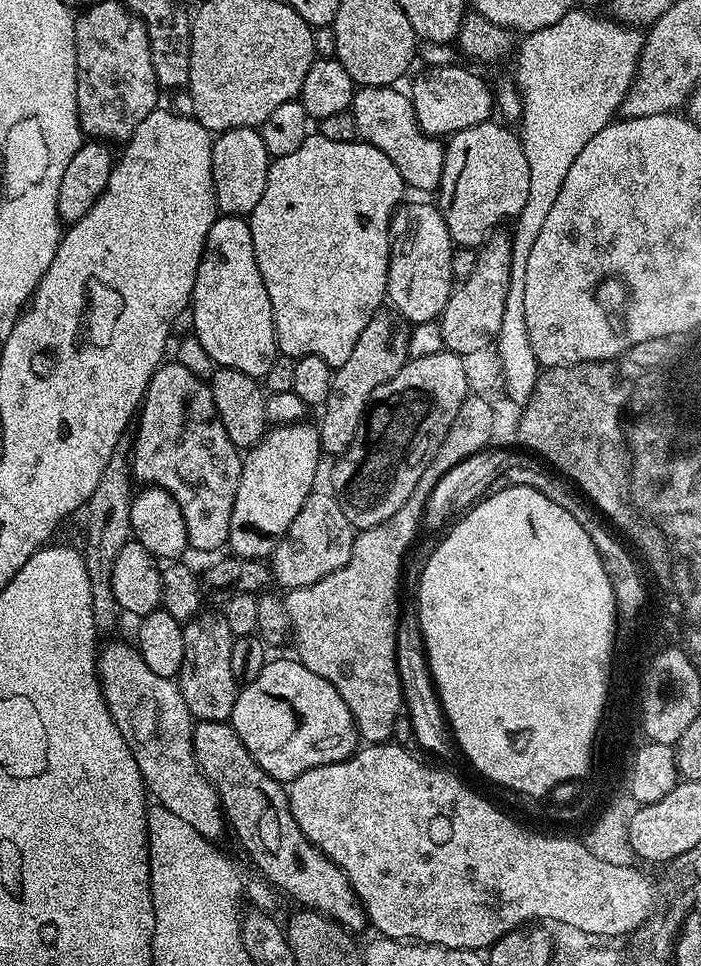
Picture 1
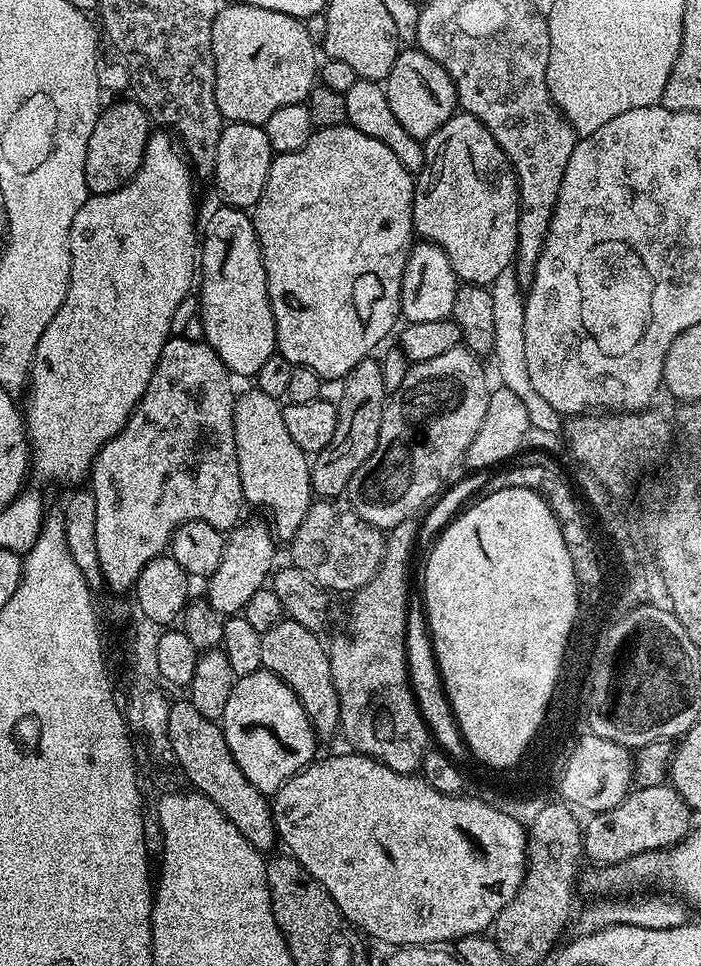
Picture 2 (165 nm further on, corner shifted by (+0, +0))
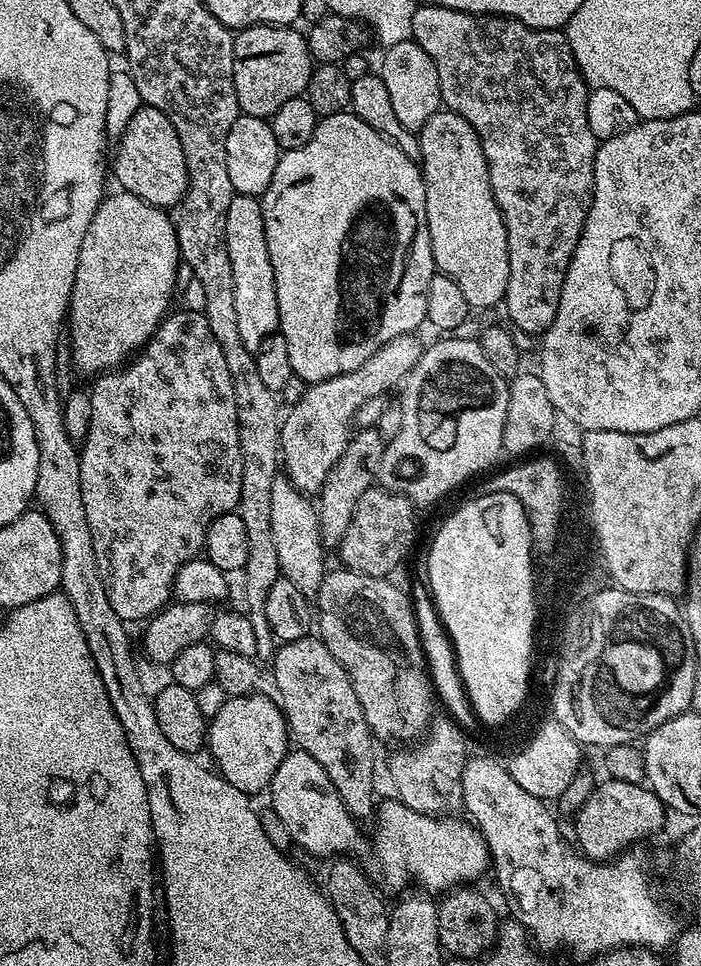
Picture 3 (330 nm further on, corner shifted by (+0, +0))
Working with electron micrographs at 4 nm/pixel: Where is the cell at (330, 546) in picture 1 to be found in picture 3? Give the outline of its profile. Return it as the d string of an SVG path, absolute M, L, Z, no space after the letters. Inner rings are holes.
M374 486L358 498L358 510L350 522L350 530L342 538L339 563L350 572L387 577L404 560L416 540L417 509L404 496Z

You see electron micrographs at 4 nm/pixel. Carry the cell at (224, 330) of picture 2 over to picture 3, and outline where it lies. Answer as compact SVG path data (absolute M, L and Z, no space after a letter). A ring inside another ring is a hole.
M233 195L230 210L226 210L226 250L230 250L230 266L234 266L238 331L242 343L255 354L265 338L280 327L274 266L270 266L270 250L266 250L266 226L257 197Z

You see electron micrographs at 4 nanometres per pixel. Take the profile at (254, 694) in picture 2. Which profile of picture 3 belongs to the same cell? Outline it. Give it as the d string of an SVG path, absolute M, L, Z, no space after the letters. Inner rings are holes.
M271 695L233 696L222 710L211 717L206 737L206 752L216 759L215 767L234 790L255 794L269 787L274 770L290 751L290 733L284 710Z

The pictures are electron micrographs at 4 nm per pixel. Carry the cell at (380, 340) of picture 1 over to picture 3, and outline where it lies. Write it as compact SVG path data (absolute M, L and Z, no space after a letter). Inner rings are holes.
M379 428L359 429L349 440L346 450L342 452L342 458L338 458L334 470L330 470L326 482L320 487L318 511L325 549L339 549L346 530L350 530L354 510L358 510L358 498L362 498L362 494L366 494L366 490L370 490L377 483L385 443L385 437L380 435Z

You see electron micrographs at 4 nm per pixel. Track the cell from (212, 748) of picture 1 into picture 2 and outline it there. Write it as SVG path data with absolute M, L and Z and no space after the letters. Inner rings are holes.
M181 698L181 700L177 699L169 710L168 734L169 743L173 747L172 753L176 756L175 763L184 771L185 778L192 783L189 785L206 798L210 798L210 802L214 802L214 806L218 806L222 810L222 814L226 814L226 818L230 818L230 822L234 822L234 826L238 826L238 830L244 835L246 842L250 842L250 846L257 848L261 854L271 853L275 849L272 847L277 847L278 837L276 824L272 820L269 797L254 790L254 786L250 786L246 774L242 774L242 770L238 770L238 766L230 754L230 746L226 746L223 727L217 721L202 718L202 714L198 714L198 710L194 710L191 700Z

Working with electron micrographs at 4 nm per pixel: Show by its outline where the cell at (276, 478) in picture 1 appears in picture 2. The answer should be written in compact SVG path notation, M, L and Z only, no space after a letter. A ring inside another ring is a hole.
M252 520L241 522L227 533L222 562L218 570L214 570L211 576L207 577L208 593L206 599L214 611L221 614L243 613L246 602L250 602L254 590L265 587L270 573L273 571L272 559L276 556L277 541L274 533L267 523Z

